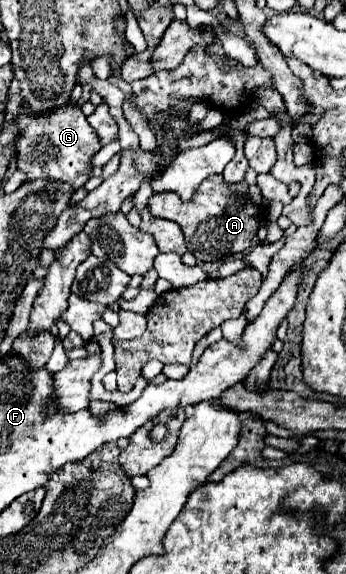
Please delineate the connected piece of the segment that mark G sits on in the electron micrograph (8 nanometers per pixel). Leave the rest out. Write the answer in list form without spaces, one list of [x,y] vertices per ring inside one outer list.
[[[61,106],[51,114],[21,114],[17,118],[21,134],[17,136],[17,168],[27,174],[29,180],[61,180],[75,190],[81,188],[93,172],[93,156],[101,150],[99,136],[91,130],[85,114],[79,106]]]

